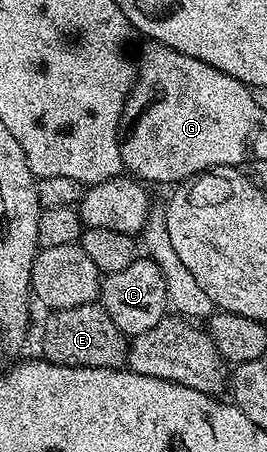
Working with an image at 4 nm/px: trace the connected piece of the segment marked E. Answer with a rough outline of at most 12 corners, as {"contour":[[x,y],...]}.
{"contour":[[98,302],[52,310],[41,357],[126,366],[130,342]]}

